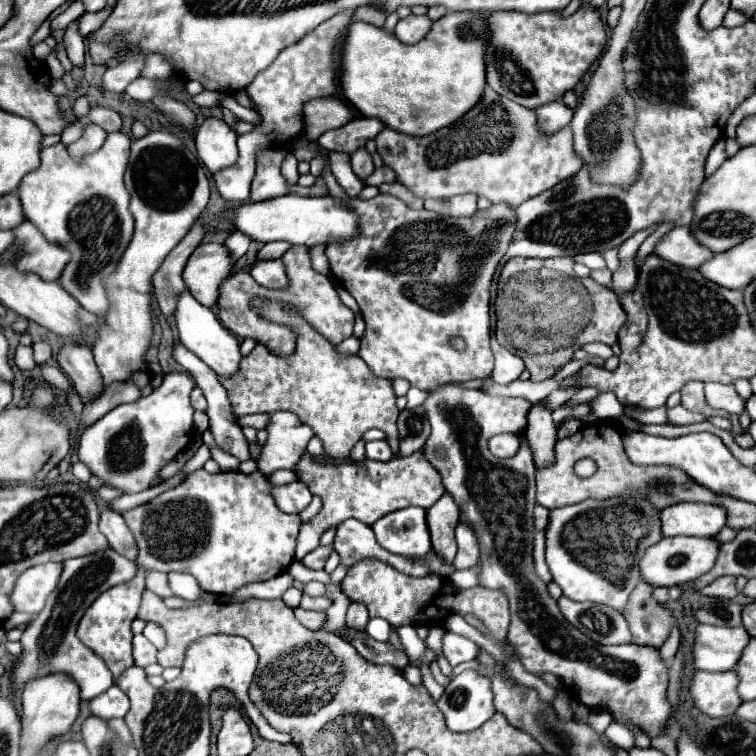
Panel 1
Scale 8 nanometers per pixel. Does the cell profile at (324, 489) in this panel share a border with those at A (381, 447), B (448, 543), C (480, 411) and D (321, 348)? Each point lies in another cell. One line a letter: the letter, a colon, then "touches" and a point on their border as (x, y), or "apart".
A: touches (380, 460)
B: touches (435, 501)
C: touches (434, 469)
D: touches (337, 460)

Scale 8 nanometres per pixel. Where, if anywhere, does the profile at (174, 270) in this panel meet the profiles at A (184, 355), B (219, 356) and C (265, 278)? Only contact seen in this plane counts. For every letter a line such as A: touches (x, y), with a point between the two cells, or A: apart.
A: apart
B: touches (177, 303)
C: apart

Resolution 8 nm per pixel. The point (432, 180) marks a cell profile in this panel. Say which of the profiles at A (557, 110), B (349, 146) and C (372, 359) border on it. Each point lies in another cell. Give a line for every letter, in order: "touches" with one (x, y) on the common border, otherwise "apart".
A: touches (546, 131)
B: touches (379, 132)
C: touches (503, 202)

